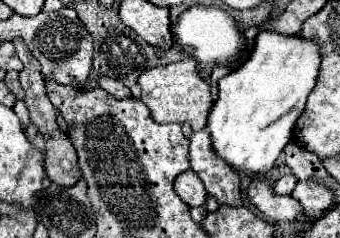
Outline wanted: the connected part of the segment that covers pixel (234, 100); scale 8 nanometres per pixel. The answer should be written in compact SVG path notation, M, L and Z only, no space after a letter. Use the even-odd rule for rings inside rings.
M260 30L254 48L248 56L248 60L236 68L234 72L222 76L218 80L218 100L214 102L210 114L208 114L208 130L212 134L212 146L216 154L232 168L244 170L248 174L266 174L272 170L276 158L284 150L284 146L292 138L292 130L296 126L296 120L304 112L306 98L316 86L316 78L320 72L320 48L318 42L306 40L300 34L288 36L278 34L274 30Z

